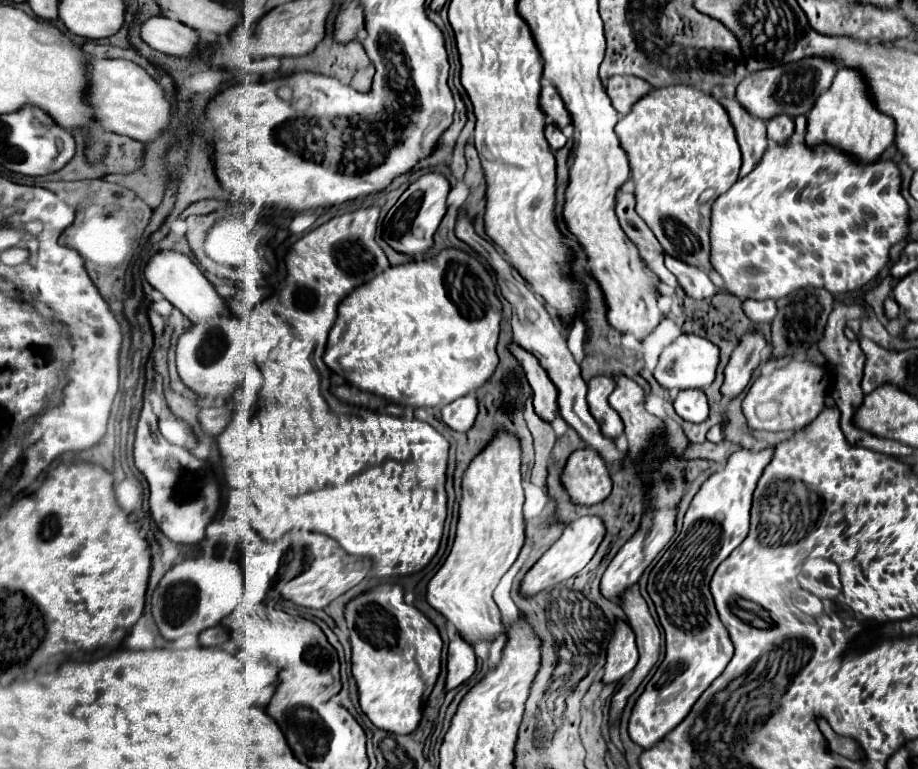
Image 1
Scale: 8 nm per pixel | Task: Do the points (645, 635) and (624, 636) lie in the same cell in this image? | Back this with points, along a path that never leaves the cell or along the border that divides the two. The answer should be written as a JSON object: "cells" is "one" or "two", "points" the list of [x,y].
{"cells":"two","points":[[623,681],[631,674],[639,661],[636,634],[626,619]]}

